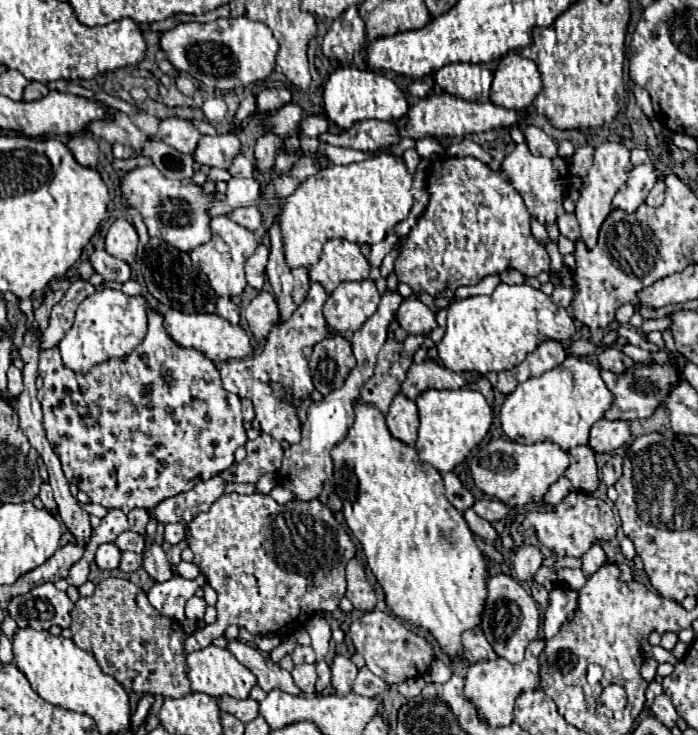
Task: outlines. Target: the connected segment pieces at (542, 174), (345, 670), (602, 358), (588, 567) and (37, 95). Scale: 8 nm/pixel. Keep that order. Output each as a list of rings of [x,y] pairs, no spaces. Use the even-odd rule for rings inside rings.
[[[521,143],[513,149],[513,153],[509,153],[505,157],[505,161],[501,163],[501,169],[509,177],[511,185],[521,193],[531,215],[535,215],[543,225],[557,219],[557,209],[563,203],[563,193],[565,193],[567,183],[569,183],[569,167],[567,167],[565,159],[561,159],[561,157],[549,159],[549,157],[533,155],[527,149],[527,145]]]
[[[335,655],[333,659],[333,665],[331,665],[331,671],[333,671],[333,679],[331,679],[331,685],[335,687],[335,693],[337,695],[347,695],[351,691],[351,685],[359,673],[359,669],[355,667],[355,663],[345,657],[345,655]]]
[[[607,347],[605,351],[601,351],[597,355],[597,361],[599,361],[599,367],[601,369],[609,369],[613,373],[623,373],[631,365],[635,365],[633,359],[629,359],[627,355],[623,355],[619,349],[613,349],[613,347]]]
[[[593,543],[591,549],[583,555],[583,571],[585,571],[585,575],[595,573],[605,563],[607,563],[607,555],[605,555],[605,551],[603,551],[603,547],[599,543]]]
[[[31,81],[27,87],[25,87],[25,99],[27,101],[35,101],[35,99],[41,99],[49,93],[49,87],[47,83],[39,83],[39,81]]]

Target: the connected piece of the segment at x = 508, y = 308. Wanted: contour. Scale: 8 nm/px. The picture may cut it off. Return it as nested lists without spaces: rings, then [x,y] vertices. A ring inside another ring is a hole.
[[[501,283],[491,295],[453,301],[447,309],[447,329],[437,345],[439,359],[455,373],[475,371],[487,375],[519,365],[541,341],[555,339],[567,343],[575,325],[567,309],[555,305],[551,297],[529,285]]]

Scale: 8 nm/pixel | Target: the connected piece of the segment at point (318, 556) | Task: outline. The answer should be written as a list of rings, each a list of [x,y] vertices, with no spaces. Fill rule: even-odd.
[[[223,493],[209,511],[199,513],[193,521],[187,523],[185,539],[189,549],[193,551],[193,563],[199,567],[199,573],[205,575],[207,583],[217,591],[217,621],[213,625],[207,625],[205,633],[193,633],[183,641],[183,651],[187,653],[209,647],[213,639],[221,637],[221,633],[225,633],[229,625],[245,627],[251,635],[289,635],[301,629],[307,617],[311,617],[315,611],[335,611],[345,595],[345,565],[355,557],[355,545],[351,537],[335,519],[331,509],[319,499],[291,499],[289,503],[279,505],[275,499],[263,493]],[[279,581],[285,581],[289,585],[289,593],[285,599],[279,599],[275,595],[275,585]]]

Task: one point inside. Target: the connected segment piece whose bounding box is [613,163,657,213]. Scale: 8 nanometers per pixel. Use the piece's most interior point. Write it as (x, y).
(641, 180)

